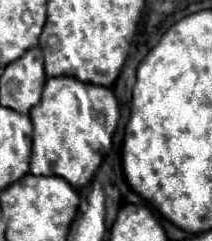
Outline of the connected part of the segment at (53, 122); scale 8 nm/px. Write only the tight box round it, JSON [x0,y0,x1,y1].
[29,76,119,188]

